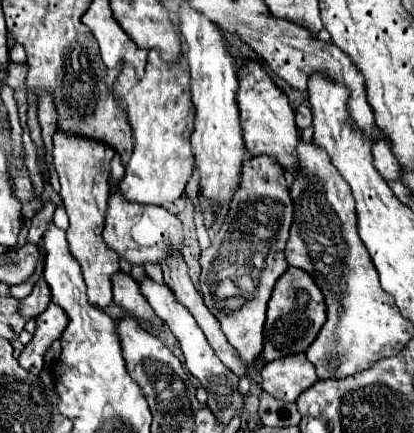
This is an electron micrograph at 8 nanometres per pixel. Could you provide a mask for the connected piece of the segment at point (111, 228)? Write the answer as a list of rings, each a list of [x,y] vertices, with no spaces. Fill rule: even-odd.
[[[116,191],[116,193],[110,193],[108,197],[104,241],[108,249],[118,253],[118,257],[126,259],[130,265],[146,265],[146,263],[160,265],[162,261],[168,259],[170,249],[180,253],[184,231],[182,231],[180,219],[168,209],[156,207],[156,205],[138,205],[138,203],[122,201],[120,193]]]

